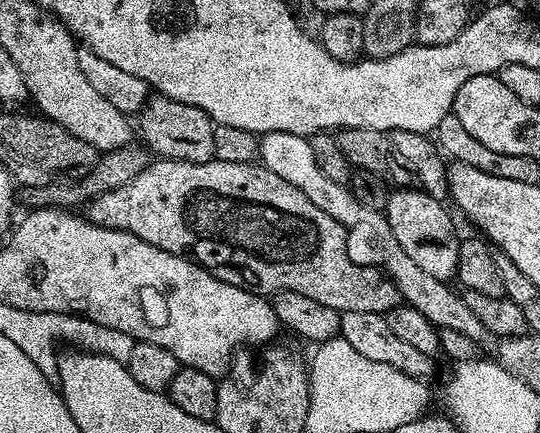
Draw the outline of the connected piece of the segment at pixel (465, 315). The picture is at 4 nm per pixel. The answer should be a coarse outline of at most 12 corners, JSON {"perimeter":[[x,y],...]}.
{"perimeter":[[305,135],[261,136],[262,166],[346,228],[348,257],[475,345],[488,333],[449,282],[424,273],[385,214],[316,165]]}

